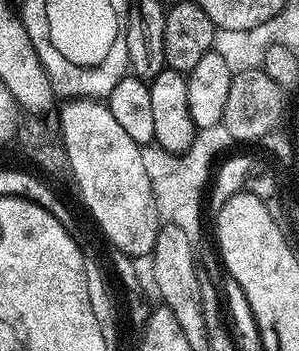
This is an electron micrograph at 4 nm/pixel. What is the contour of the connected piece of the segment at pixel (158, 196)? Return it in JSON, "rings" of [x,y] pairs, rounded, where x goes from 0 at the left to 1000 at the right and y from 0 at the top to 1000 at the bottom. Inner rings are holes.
{"rings":[[[726,356],[659,370],[642,419],[619,436],[548,430],[522,407],[475,416],[472,450],[482,487],[492,490],[495,516],[508,530],[532,621],[552,638],[599,647],[635,687],[659,689],[676,658],[682,553],[709,487],[709,470],[702,476],[699,467],[729,436],[766,410],[776,413],[779,402],[779,390],[766,385],[759,368]]]}

